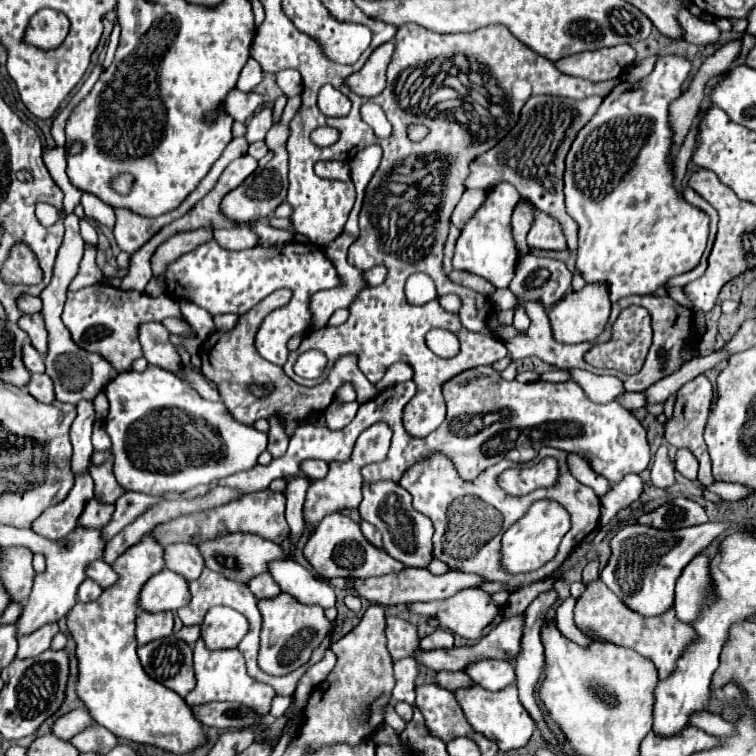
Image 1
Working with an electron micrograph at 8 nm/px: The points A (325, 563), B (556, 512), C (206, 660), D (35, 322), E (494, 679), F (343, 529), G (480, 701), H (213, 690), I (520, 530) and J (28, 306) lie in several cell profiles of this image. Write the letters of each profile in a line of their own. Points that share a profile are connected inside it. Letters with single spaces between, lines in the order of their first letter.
A F
B I
C H
D
E
G
J

